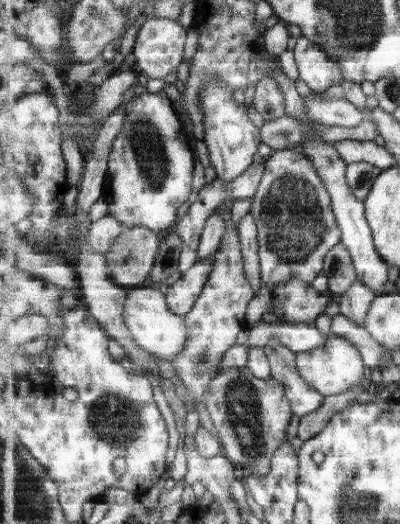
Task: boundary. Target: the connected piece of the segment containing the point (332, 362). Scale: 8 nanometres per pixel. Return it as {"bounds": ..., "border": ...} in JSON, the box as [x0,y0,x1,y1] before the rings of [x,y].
{"bounds":[298,332,367,396],"border":[[[332,332],[330,341],[312,351],[299,352],[298,367],[300,373],[316,388],[327,396],[341,394],[351,390],[355,385],[366,381],[367,361],[363,353],[352,341]]]}

